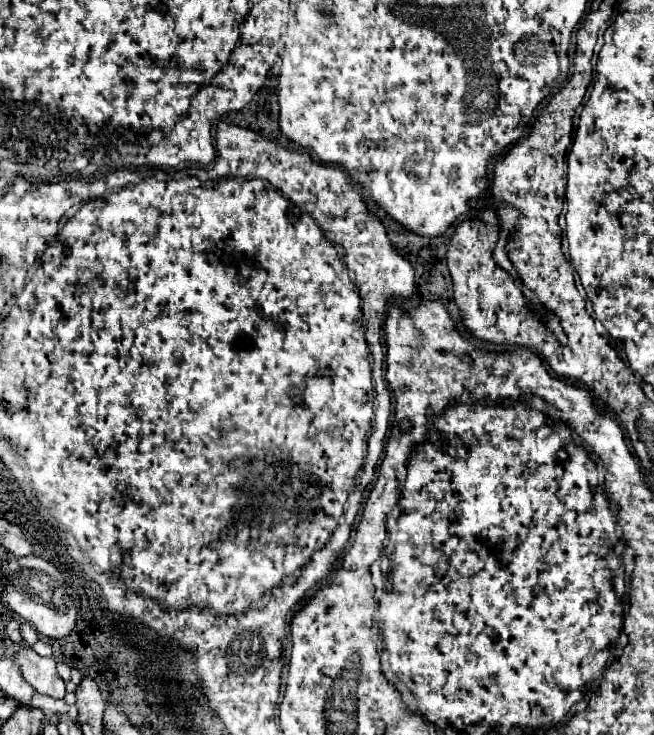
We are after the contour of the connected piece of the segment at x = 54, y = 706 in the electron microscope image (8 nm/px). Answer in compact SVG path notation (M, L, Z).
M34 694L30 706L34 708L40 708L44 712L46 718L50 718L52 714L68 714L70 718L76 718L76 706L68 706L64 700L56 700L56 698L50 698L50 696L44 696L44 694Z

